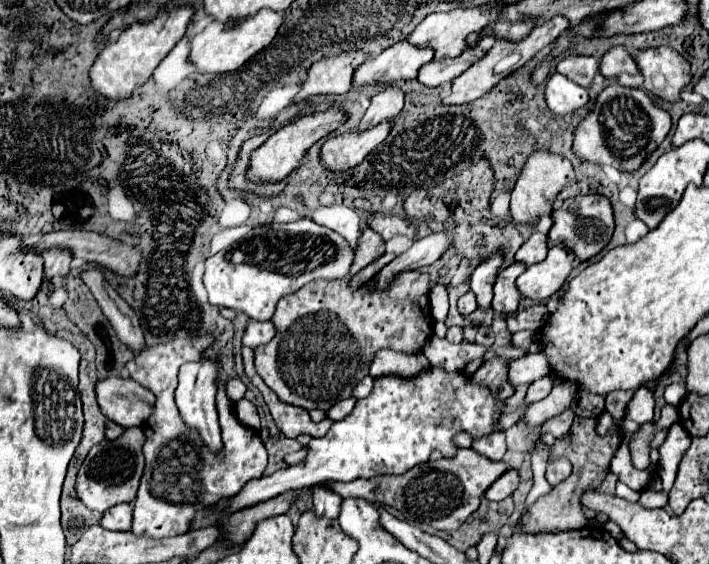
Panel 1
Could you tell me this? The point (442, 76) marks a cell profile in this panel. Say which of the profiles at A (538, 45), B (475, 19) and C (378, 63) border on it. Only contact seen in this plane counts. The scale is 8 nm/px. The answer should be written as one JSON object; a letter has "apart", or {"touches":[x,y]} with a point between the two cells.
{"A":{"touches":[470,65]},"B":{"touches":[451,57]},"C":{"touches":[423,65]}}

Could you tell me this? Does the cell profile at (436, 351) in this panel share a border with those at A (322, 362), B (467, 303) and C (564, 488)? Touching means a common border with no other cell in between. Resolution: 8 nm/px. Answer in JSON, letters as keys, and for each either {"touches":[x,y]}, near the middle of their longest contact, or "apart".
{"A":{"touches":[426,342]},"B":"apart","C":"apart"}

